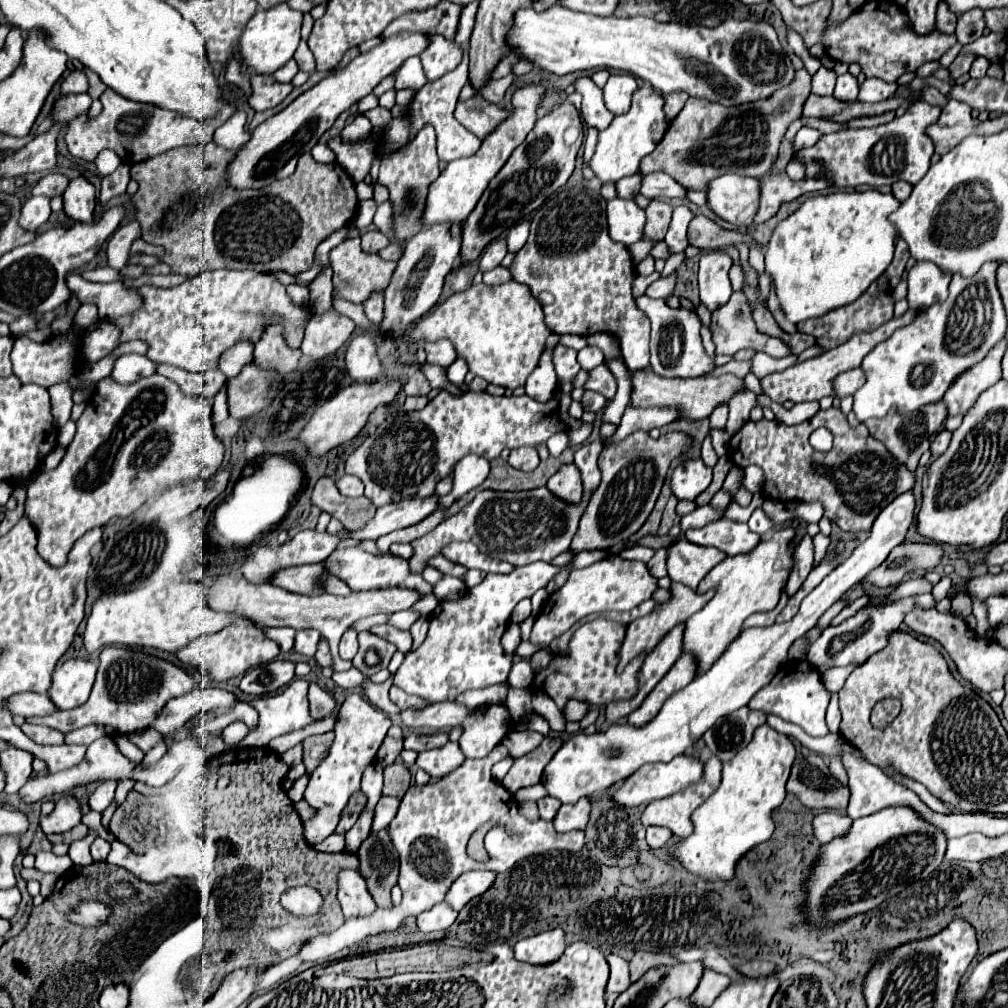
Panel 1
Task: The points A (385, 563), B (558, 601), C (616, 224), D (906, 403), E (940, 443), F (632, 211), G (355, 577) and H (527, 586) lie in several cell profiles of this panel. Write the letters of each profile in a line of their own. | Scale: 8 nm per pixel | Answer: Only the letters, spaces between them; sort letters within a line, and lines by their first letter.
A G
B
C F
D
E
H

